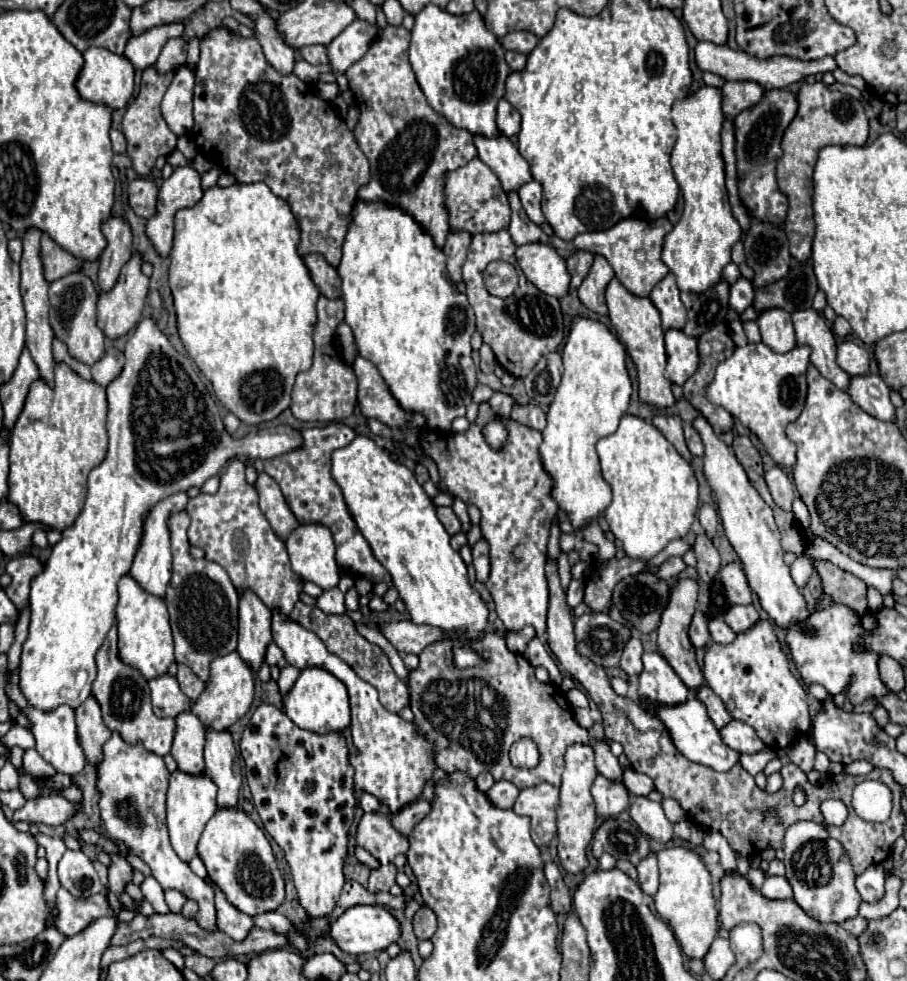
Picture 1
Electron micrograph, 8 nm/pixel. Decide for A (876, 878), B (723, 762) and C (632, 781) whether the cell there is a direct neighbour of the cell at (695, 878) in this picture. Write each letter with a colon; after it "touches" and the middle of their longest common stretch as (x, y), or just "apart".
A: apart
B: apart
C: apart

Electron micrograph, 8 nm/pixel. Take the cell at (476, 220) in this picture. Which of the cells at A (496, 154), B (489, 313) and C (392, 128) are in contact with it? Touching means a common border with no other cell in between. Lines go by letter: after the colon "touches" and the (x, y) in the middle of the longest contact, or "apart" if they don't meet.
A: touches (493, 173)
B: touches (490, 231)
C: touches (445, 194)

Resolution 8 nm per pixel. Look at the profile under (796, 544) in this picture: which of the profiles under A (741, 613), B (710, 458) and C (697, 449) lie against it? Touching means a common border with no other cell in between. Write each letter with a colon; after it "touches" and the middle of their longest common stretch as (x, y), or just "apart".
A: apart
B: touches (778, 530)
C: apart

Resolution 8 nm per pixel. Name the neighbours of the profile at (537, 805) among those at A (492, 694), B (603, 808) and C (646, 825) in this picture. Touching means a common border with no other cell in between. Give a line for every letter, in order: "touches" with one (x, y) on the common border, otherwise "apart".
A: touches (541, 783)
B: apart
C: apart

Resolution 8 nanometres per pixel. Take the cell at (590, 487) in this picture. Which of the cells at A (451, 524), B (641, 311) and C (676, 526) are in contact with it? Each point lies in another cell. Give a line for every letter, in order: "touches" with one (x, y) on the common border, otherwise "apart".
A: apart
B: touches (622, 341)
C: touches (601, 466)

